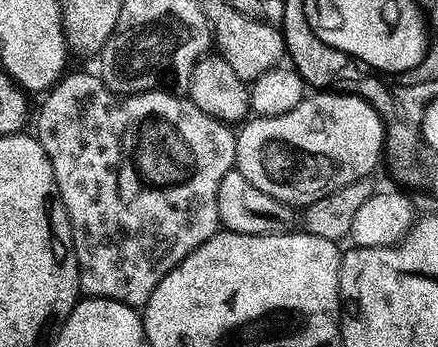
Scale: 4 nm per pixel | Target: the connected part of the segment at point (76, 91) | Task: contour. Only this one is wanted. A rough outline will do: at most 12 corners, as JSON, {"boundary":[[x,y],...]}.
{"boundary":[[64,74],[34,134],[82,294],[139,309],[220,230],[236,132]]}

